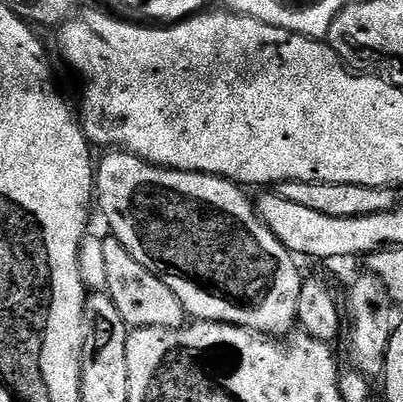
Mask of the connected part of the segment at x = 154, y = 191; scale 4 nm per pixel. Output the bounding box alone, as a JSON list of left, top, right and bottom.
[95,148,304,336]

